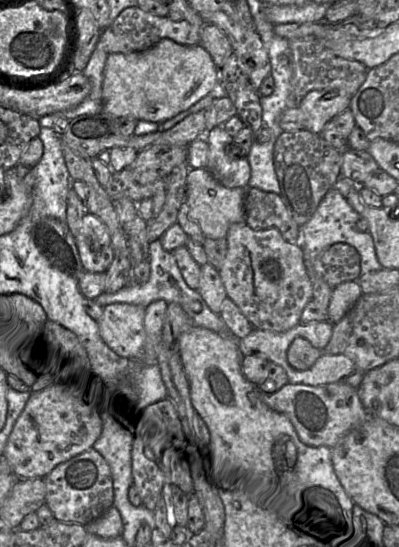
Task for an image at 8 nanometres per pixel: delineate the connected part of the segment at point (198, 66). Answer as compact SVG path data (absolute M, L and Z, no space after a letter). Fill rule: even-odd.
M163 38L143 51L108 54L103 70L102 112L160 124L196 104L218 82L219 69L201 44L183 45Z

